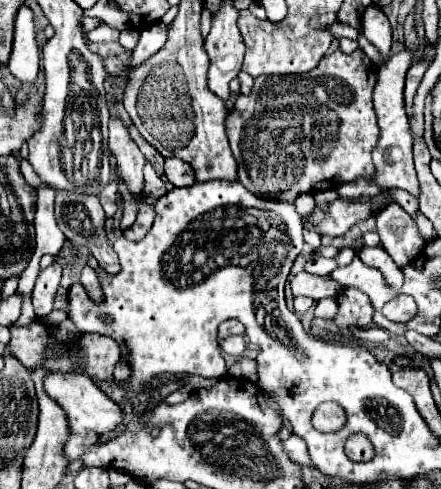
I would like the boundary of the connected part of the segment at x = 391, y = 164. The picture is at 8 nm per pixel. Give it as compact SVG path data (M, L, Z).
M402 49L394 57L390 57L380 69L378 69L378 81L374 87L374 111L378 119L378 145L372 149L372 161L374 161L374 175L370 179L358 177L358 181L348 181L338 185L338 195L344 199L358 199L358 197L372 197L374 191L380 189L404 189L410 195L418 197L420 195L420 185L416 179L416 169L414 169L414 159L412 159L412 131L410 123L404 111L404 77L406 71L410 69L414 61L414 53L408 49Z

